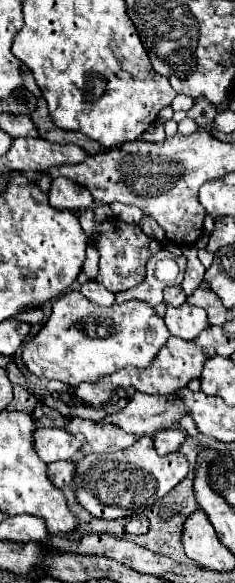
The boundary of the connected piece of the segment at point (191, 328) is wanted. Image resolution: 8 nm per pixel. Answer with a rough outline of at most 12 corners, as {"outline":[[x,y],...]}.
{"outline":[[190,303],[164,315],[172,335],[192,341],[208,327],[206,311]]}

